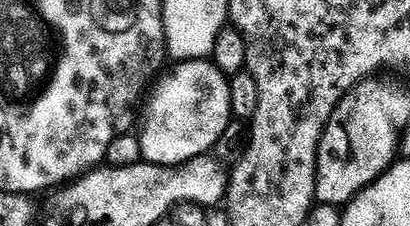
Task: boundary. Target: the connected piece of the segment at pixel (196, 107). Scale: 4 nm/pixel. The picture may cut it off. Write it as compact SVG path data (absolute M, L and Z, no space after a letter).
M205 59L182 61L173 66L155 82L152 98L148 101L148 118L144 121L144 130L138 133L142 158L149 165L175 167L211 154L226 127L234 121L229 78L217 65Z

